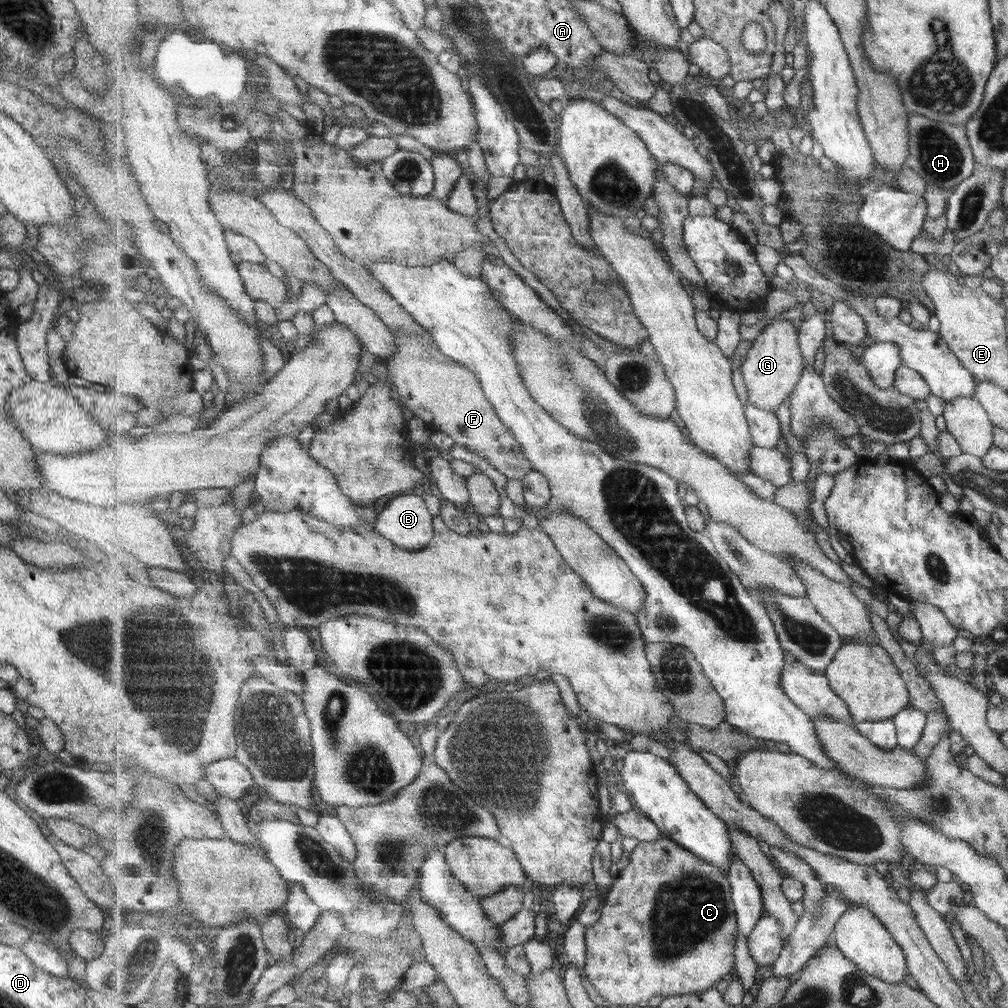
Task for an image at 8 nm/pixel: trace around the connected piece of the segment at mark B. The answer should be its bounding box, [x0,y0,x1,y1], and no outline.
[374,493,434,551]

